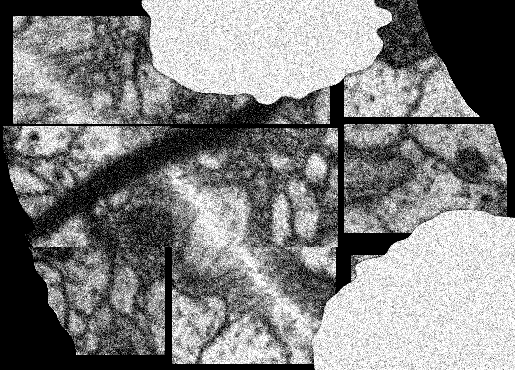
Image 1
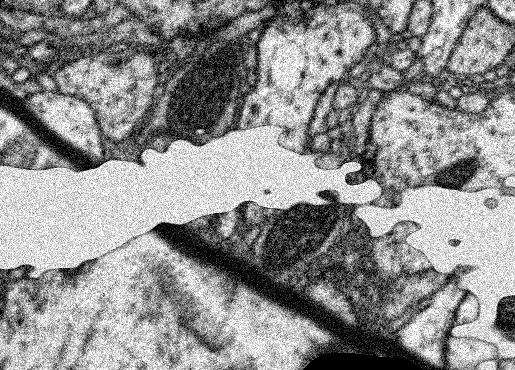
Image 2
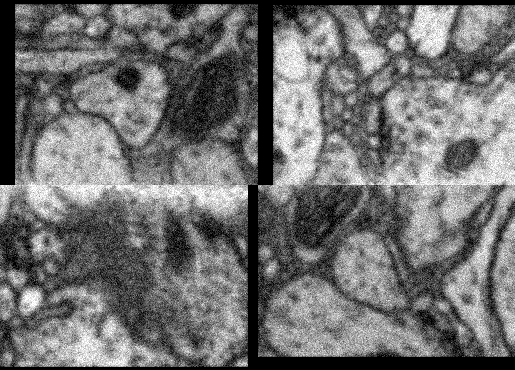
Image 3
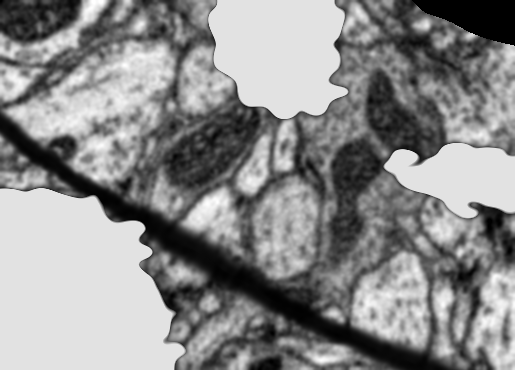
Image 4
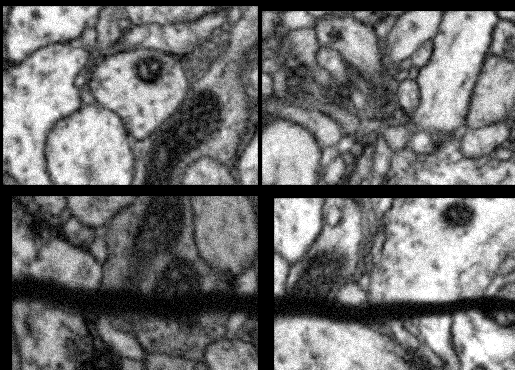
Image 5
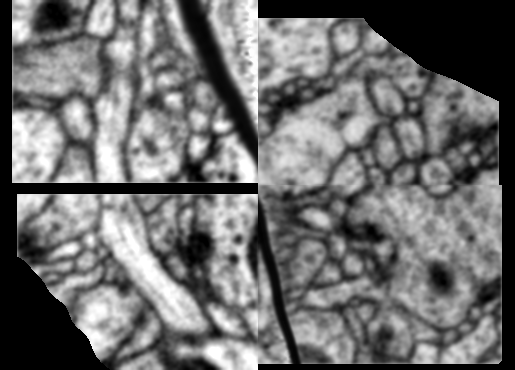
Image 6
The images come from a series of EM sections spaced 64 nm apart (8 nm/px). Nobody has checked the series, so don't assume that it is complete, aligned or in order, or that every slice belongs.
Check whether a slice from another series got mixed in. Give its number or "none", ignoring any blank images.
6

